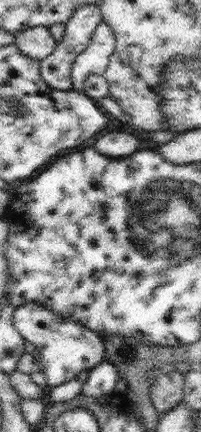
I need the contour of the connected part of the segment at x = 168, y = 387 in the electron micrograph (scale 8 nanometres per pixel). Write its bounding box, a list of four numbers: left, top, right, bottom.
[150,371,184,413]

